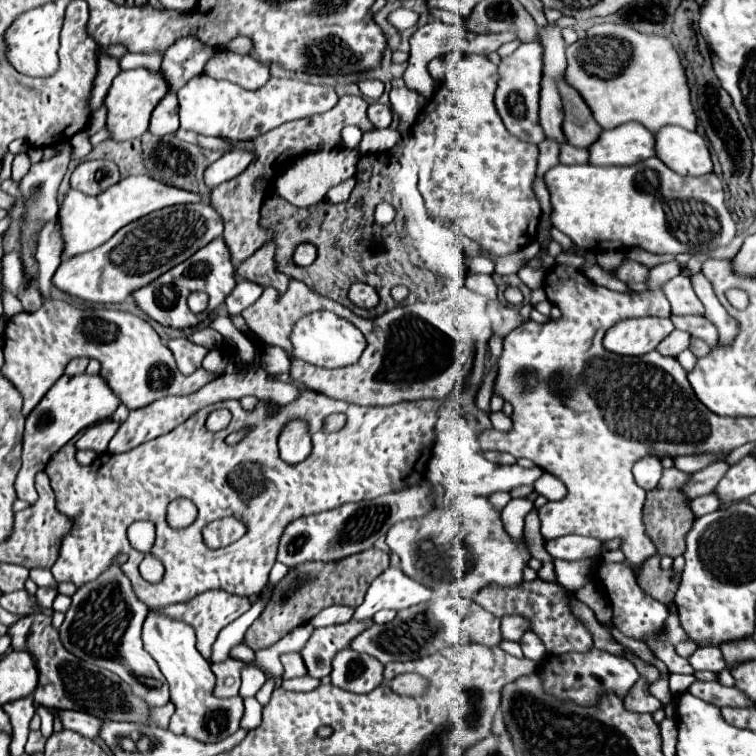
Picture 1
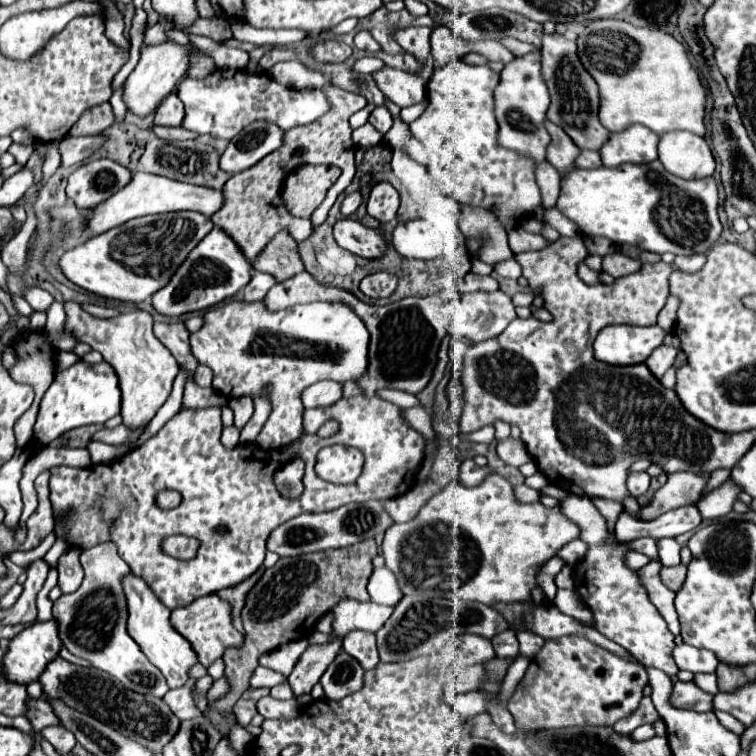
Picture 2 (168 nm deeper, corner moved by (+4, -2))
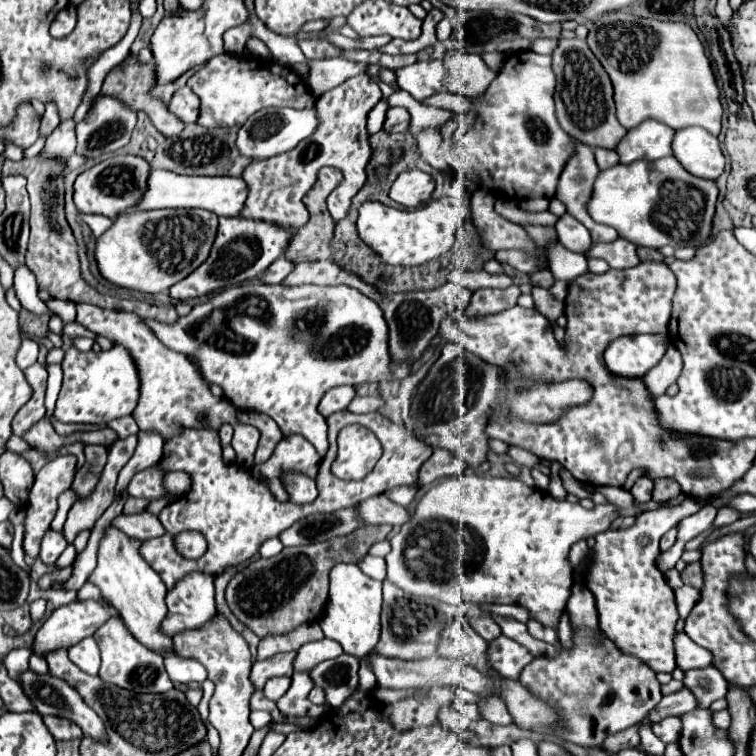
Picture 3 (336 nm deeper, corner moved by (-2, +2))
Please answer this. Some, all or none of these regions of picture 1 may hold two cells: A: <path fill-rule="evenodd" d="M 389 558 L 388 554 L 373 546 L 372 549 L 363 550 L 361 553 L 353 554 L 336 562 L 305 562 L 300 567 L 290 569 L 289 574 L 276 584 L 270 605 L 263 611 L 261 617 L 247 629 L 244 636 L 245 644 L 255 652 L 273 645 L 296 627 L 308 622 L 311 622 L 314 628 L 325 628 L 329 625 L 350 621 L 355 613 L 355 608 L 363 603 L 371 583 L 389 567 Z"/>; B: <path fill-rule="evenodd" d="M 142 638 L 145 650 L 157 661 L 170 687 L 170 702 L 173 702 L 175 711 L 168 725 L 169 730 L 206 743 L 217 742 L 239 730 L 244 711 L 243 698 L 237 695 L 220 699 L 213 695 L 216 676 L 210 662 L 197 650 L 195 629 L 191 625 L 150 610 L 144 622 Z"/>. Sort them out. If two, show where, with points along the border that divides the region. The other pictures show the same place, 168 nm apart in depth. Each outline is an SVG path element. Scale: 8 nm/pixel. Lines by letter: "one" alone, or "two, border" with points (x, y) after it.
A: two, border (354, 608), (346, 604), (330, 604), (323, 608), (311, 621)
B: one

